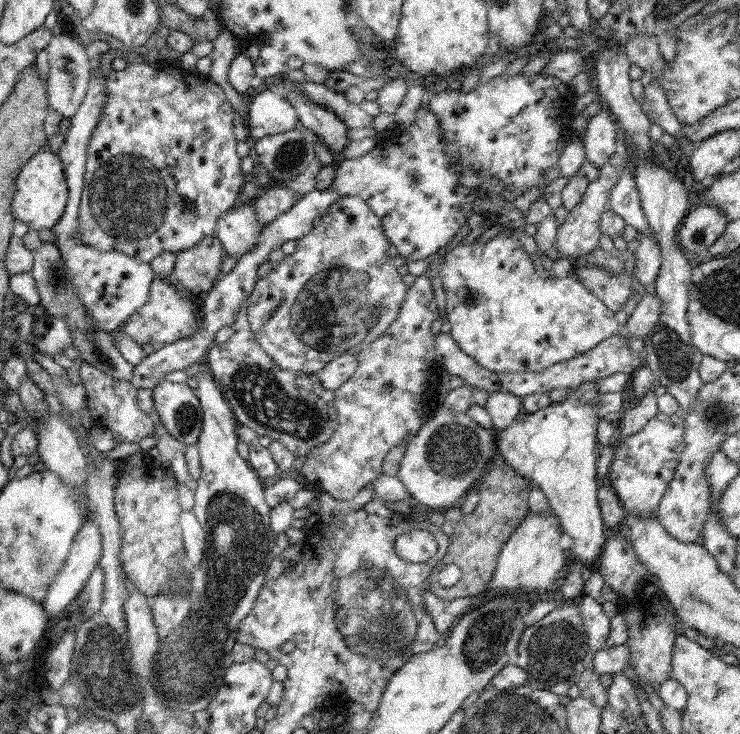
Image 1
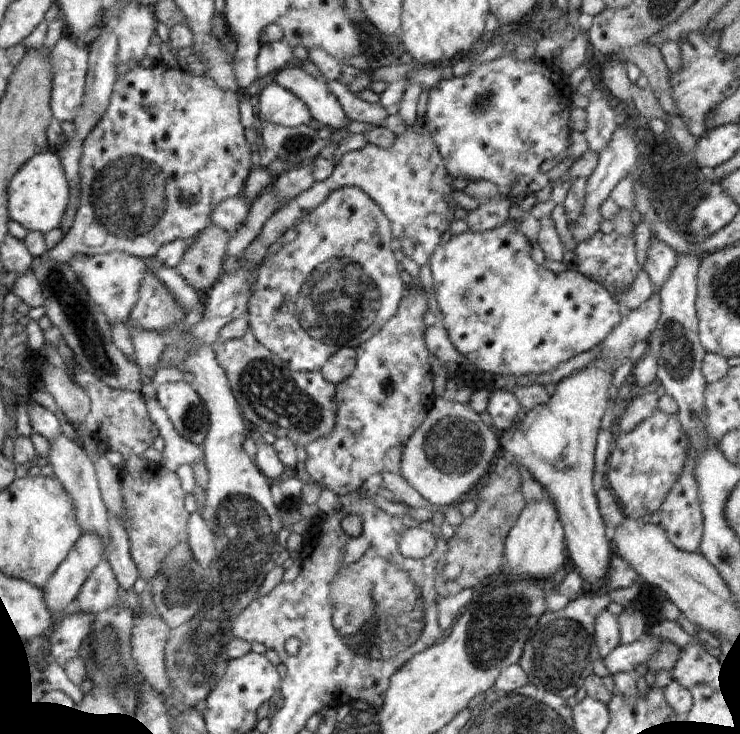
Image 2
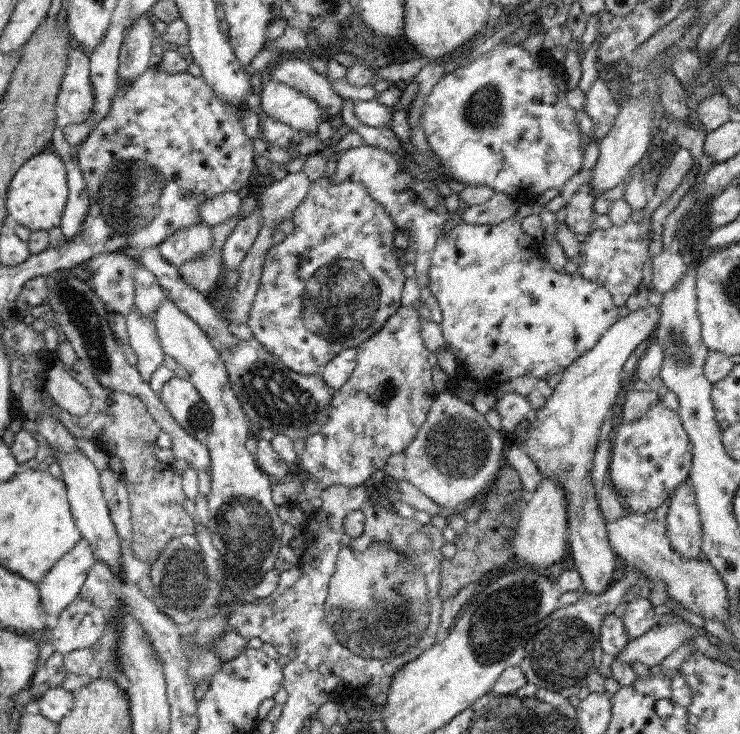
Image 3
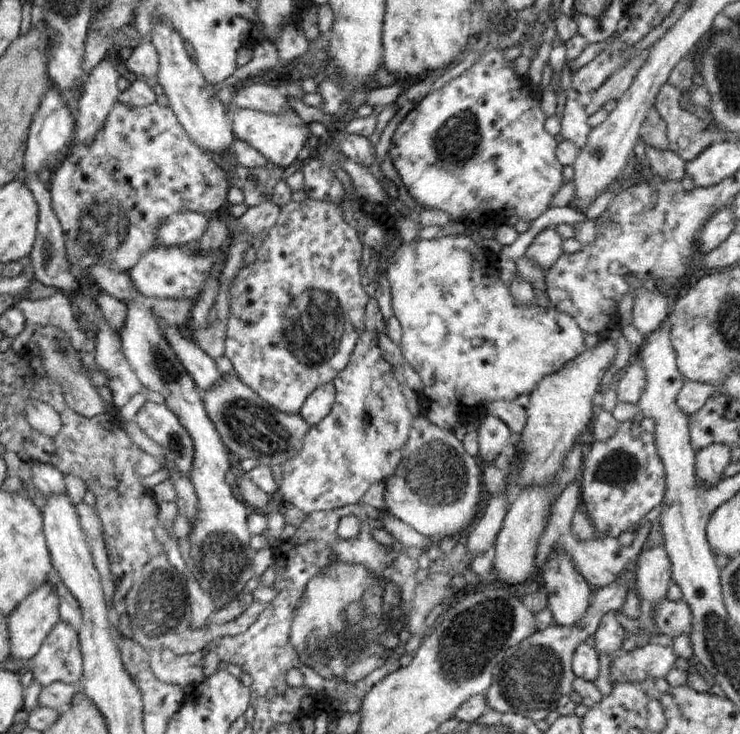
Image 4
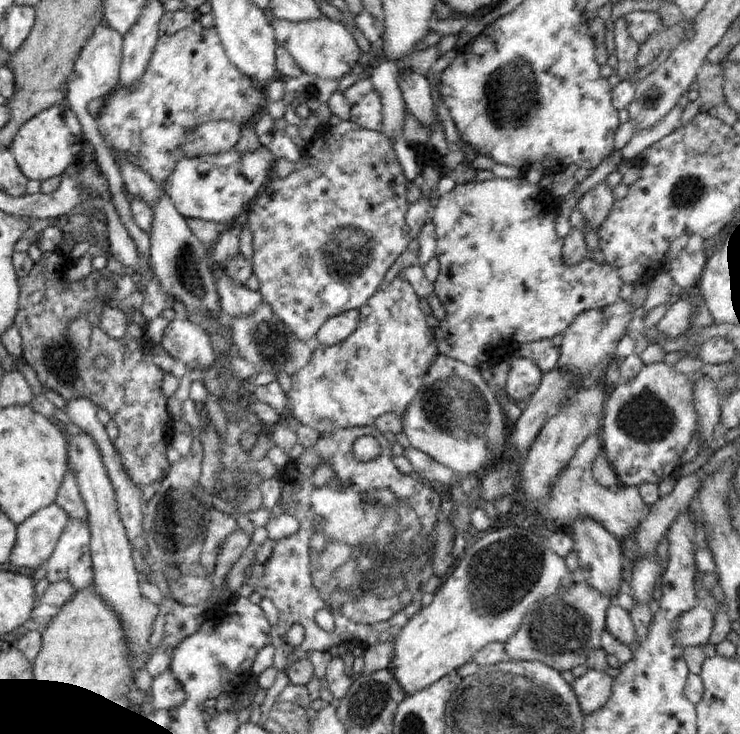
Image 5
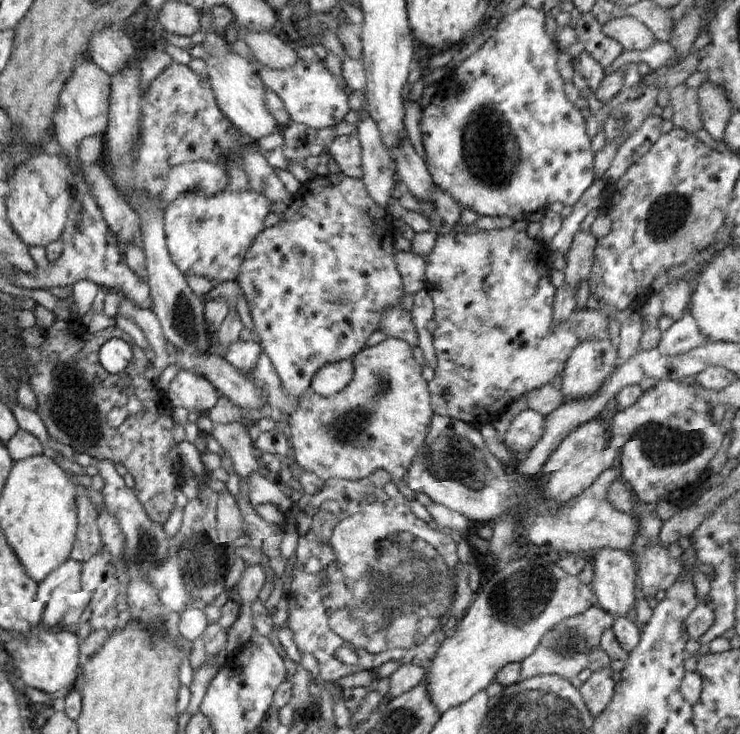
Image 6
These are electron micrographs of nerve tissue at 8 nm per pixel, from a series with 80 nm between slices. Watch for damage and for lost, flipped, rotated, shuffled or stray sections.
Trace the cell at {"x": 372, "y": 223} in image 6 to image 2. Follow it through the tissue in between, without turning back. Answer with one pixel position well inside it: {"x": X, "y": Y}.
{"x": 335, "y": 286}

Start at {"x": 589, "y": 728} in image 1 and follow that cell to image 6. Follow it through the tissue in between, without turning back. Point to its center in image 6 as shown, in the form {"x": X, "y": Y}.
{"x": 597, "y": 693}

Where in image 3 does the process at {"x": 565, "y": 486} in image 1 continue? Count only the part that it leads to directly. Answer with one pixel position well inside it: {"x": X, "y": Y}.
{"x": 562, "y": 444}

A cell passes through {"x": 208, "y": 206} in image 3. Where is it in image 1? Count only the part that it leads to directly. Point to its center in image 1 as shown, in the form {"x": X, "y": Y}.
{"x": 238, "y": 232}

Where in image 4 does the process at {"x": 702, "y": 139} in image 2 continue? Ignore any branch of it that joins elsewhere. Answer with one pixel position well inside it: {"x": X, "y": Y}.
{"x": 718, "y": 161}

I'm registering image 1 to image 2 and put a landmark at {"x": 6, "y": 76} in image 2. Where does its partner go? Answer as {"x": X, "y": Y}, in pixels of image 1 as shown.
{"x": 11, "y": 74}

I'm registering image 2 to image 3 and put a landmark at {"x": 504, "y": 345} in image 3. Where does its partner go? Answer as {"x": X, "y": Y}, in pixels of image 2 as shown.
{"x": 504, "y": 345}

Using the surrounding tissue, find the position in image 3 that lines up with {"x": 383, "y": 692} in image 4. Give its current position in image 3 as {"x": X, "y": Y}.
{"x": 419, "y": 670}

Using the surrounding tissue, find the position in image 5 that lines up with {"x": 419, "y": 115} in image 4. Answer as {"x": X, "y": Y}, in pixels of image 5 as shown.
{"x": 471, "y": 57}

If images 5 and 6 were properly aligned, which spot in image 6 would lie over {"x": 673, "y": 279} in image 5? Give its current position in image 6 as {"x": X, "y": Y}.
{"x": 659, "y": 306}

